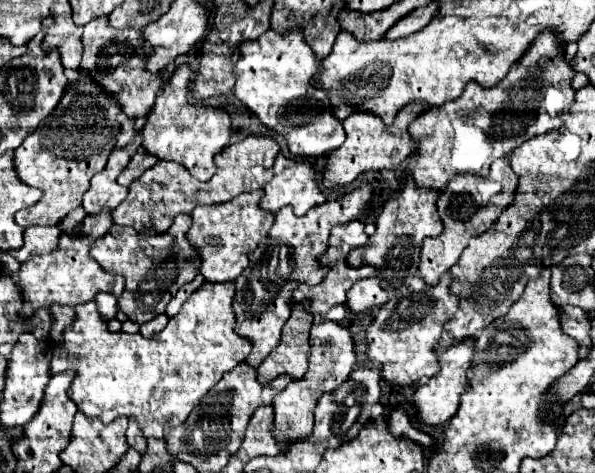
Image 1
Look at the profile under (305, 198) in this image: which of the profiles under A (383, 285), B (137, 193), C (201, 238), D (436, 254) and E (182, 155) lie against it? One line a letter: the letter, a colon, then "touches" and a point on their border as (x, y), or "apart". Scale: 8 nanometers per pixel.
A: apart
B: touches (272, 170)
C: touches (263, 208)
D: apart
E: apart

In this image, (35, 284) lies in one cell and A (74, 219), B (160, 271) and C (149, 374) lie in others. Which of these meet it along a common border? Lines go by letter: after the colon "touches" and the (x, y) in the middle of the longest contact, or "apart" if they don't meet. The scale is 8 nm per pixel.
A: touches (76, 227)
B: touches (103, 266)
C: touches (82, 303)

